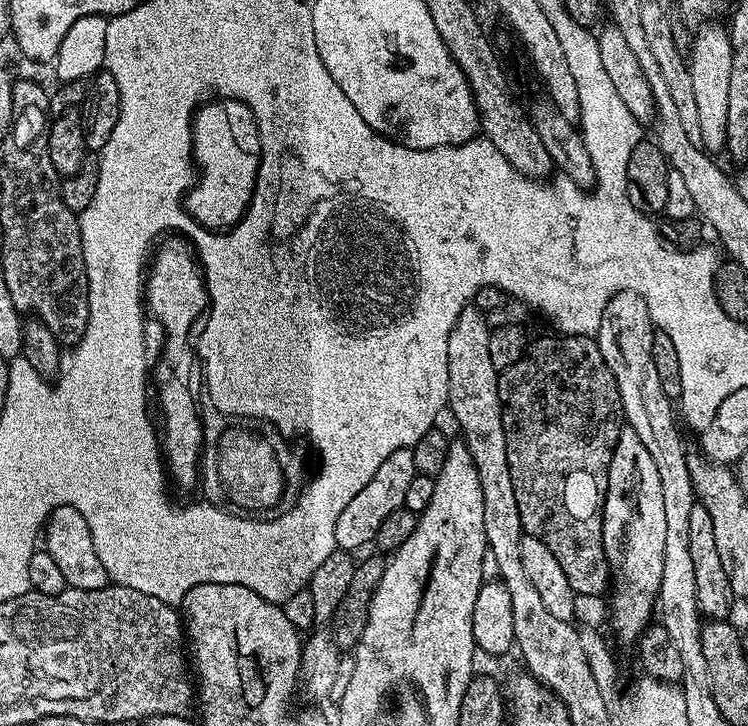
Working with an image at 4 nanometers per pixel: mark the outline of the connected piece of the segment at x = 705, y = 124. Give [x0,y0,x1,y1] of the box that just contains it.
[687,26,731,153]

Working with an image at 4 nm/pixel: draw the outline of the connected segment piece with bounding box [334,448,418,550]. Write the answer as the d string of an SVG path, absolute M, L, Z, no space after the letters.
M412 449L394 450L394 454L390 454L390 458L382 462L382 466L378 466L374 478L370 478L370 482L366 482L366 486L362 486L362 490L358 490L354 498L350 498L346 510L342 510L342 515L338 517L334 528L337 549L357 550L356 548L364 548L367 544L371 545L379 528L382 527L382 521L390 514L394 514L394 510L404 507L406 490L417 474Z

